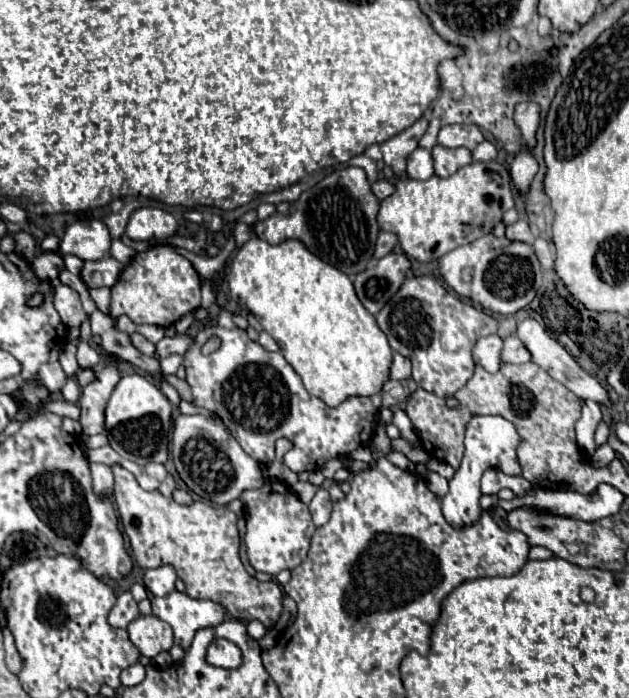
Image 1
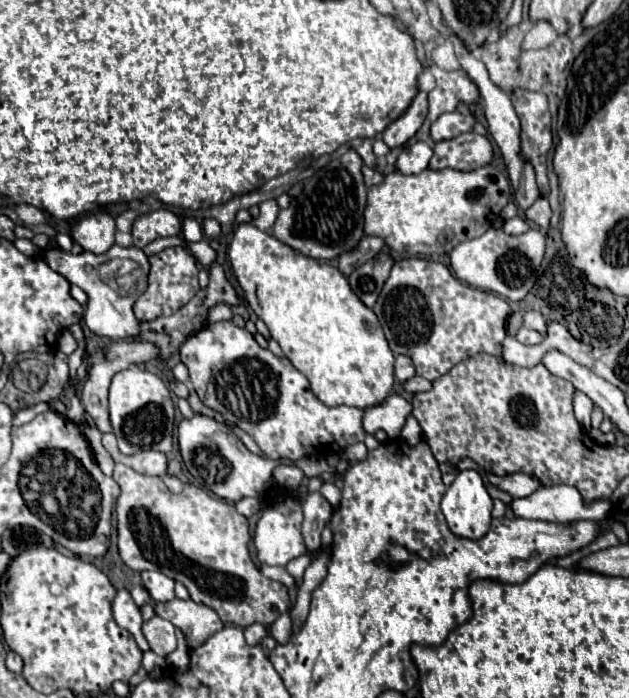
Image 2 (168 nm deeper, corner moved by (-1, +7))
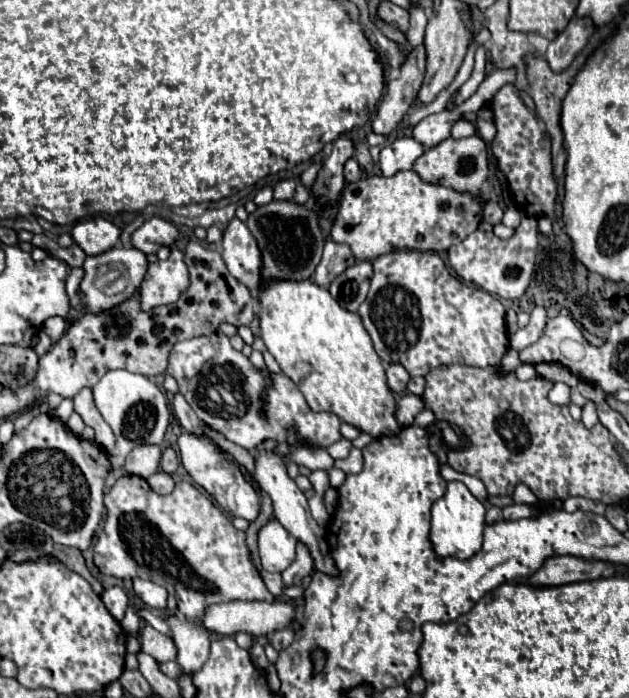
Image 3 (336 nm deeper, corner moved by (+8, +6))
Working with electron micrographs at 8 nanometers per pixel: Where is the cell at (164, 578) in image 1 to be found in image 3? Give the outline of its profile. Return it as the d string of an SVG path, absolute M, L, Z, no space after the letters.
M133 579L133 589L137 597L153 609L165 609L167 607L167 591L165 587L153 583L153 581L143 581L143 579Z

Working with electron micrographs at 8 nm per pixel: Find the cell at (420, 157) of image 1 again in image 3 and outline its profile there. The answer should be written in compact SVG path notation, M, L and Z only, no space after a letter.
M401 137L391 141L381 149L381 173L385 177L393 177L399 171L411 169L413 163L423 155L421 143L417 143L413 137Z

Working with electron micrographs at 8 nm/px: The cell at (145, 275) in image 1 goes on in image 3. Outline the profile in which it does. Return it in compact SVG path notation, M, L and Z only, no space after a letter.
M171 247L171 255L165 261L151 261L145 279L139 287L141 311L151 311L159 305L175 303L189 287L189 269L185 265L185 253Z

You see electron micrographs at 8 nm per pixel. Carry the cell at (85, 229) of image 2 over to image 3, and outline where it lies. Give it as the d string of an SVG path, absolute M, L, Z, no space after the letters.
M89 217L75 223L71 237L87 255L99 255L117 245L119 233L119 227L111 221L103 217Z

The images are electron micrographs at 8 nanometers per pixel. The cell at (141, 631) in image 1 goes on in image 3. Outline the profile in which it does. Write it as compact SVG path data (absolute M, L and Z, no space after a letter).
M145 625L145 629L141 629L141 649L157 661L171 661L177 657L173 639L169 635L155 631L151 625Z

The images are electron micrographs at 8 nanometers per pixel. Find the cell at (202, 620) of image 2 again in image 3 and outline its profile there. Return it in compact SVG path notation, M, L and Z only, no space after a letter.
M177 615L165 617L167 625L171 627L171 637L177 645L177 663L179 667L191 675L199 671L209 657L209 631L203 623L181 619Z

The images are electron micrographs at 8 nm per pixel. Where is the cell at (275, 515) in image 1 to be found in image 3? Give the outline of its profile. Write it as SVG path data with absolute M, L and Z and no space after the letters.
M273 517L259 529L259 557L265 571L283 573L295 559L297 539Z

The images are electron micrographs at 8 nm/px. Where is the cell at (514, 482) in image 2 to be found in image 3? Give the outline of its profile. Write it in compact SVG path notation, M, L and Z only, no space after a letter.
M519 483L519 485L515 487L515 491L513 491L513 501L515 501L515 503L537 503L537 497L529 491L527 485Z

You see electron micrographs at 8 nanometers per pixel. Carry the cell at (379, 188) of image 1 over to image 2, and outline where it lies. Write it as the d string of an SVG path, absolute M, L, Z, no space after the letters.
M364 166L362 168L362 174L364 174L364 184L370 188L370 186L374 186L374 184L380 184L382 180L384 180L384 176L378 172L378 170L374 170L374 168L368 168L368 166Z

